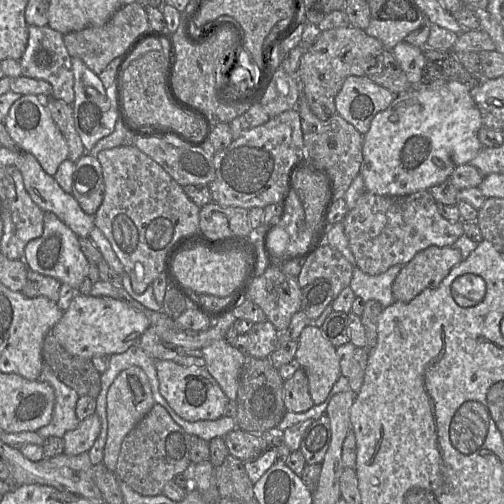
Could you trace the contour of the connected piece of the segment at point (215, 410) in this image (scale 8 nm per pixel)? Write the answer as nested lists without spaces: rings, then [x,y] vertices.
[[[156,360],[159,392],[173,411],[184,420],[216,420],[225,413],[229,399],[206,367],[183,366],[170,360]]]

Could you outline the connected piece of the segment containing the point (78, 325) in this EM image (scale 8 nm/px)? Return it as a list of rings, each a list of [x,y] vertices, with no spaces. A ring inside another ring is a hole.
[[[76,293],[51,333],[70,354],[91,359],[96,355],[120,354],[138,345],[141,335],[149,326],[149,320],[142,312],[118,299]]]

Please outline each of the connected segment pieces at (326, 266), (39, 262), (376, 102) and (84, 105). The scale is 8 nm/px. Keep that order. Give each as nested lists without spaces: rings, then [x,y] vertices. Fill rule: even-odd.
[[[327,241],[306,258],[297,277],[299,286],[304,288],[318,278],[326,279],[332,288],[333,298],[350,286],[353,276],[353,266],[335,248],[327,244]]]
[[[49,211],[44,212],[42,235],[26,244],[23,261],[32,271],[68,284],[77,292],[90,267],[90,262],[80,248],[79,237],[54,213]]]
[[[348,76],[335,97],[337,113],[363,136],[374,116],[387,109],[396,95],[367,76]]]
[[[77,57],[71,58],[74,75],[75,98],[72,104],[74,124],[84,145],[85,151],[90,152],[95,144],[102,138],[110,135],[117,122],[115,106],[106,94],[106,88],[98,75],[90,70],[85,63]]]

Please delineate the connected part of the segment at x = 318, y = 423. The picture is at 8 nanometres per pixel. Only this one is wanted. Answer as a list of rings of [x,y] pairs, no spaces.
[[[326,411],[303,433],[300,444],[306,464],[321,464],[331,442],[330,420]]]

